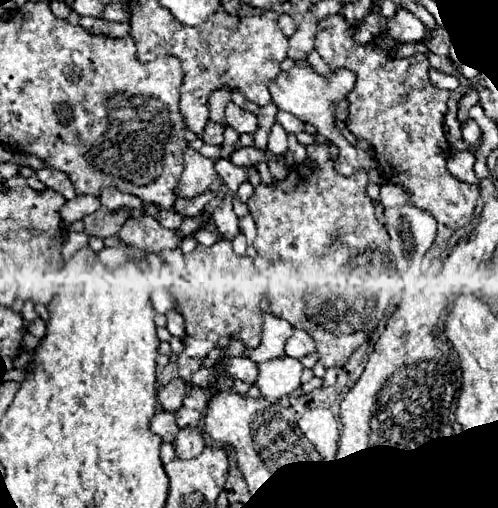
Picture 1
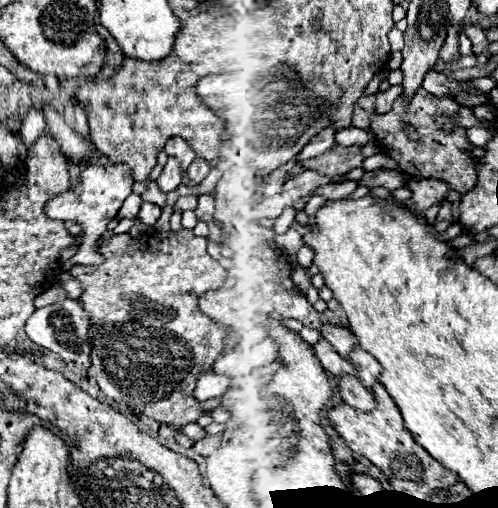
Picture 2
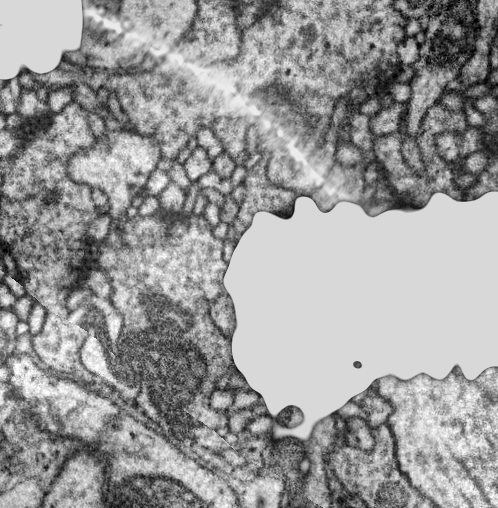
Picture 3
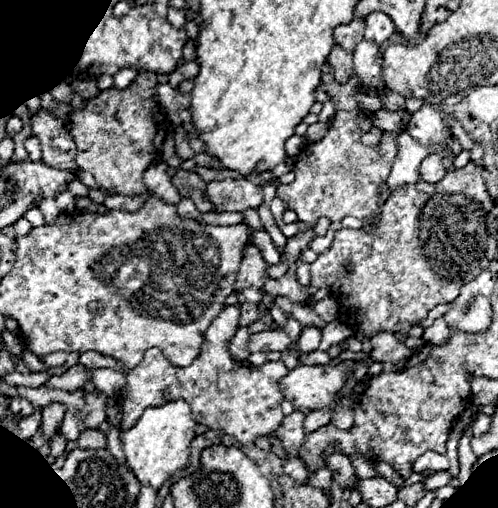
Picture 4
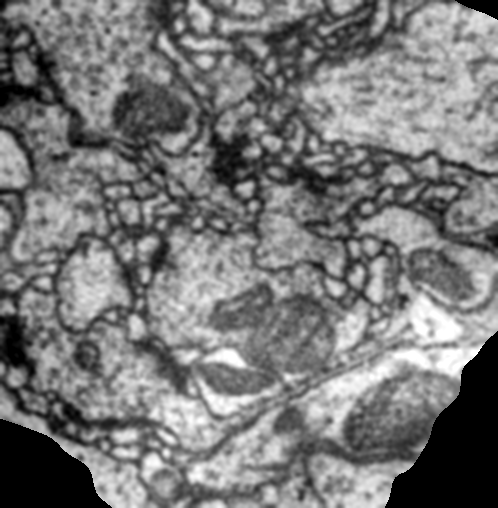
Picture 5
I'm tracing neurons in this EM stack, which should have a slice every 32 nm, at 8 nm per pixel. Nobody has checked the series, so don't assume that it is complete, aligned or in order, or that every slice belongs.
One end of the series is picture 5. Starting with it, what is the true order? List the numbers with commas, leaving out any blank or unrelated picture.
5, 3, 2, 1, 4

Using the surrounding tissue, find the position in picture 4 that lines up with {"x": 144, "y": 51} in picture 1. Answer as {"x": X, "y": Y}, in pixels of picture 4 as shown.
{"x": 152, "y": 357}

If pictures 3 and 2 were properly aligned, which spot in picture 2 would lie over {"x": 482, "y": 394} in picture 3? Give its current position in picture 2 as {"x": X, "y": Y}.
{"x": 464, "y": 356}

